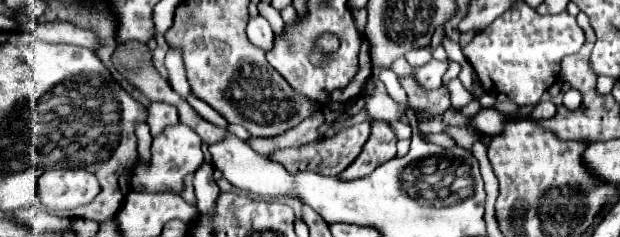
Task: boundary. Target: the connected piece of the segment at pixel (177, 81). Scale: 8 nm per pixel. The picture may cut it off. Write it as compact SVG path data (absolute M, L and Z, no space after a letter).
M170 47L164 61L166 61L170 87L186 99L188 93L190 93L190 85L186 81L186 67L184 67L184 59L182 59L182 49L180 47Z

